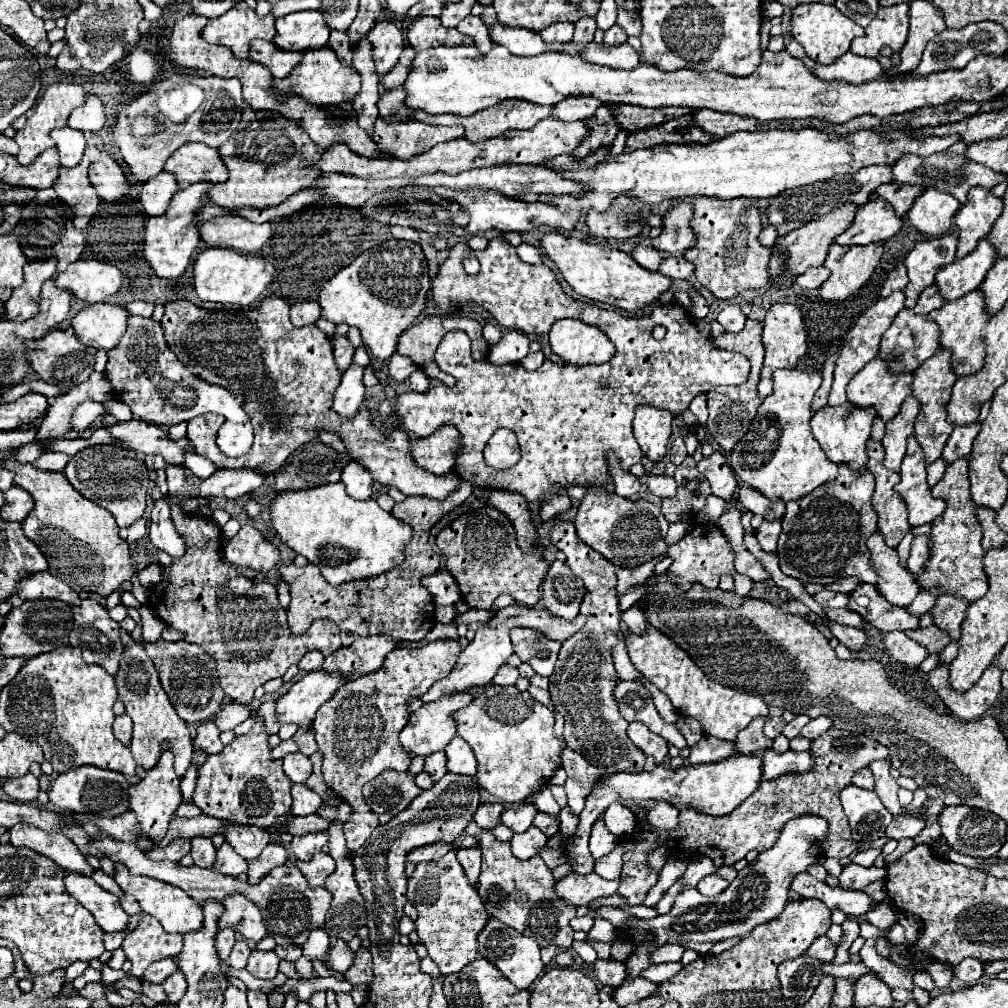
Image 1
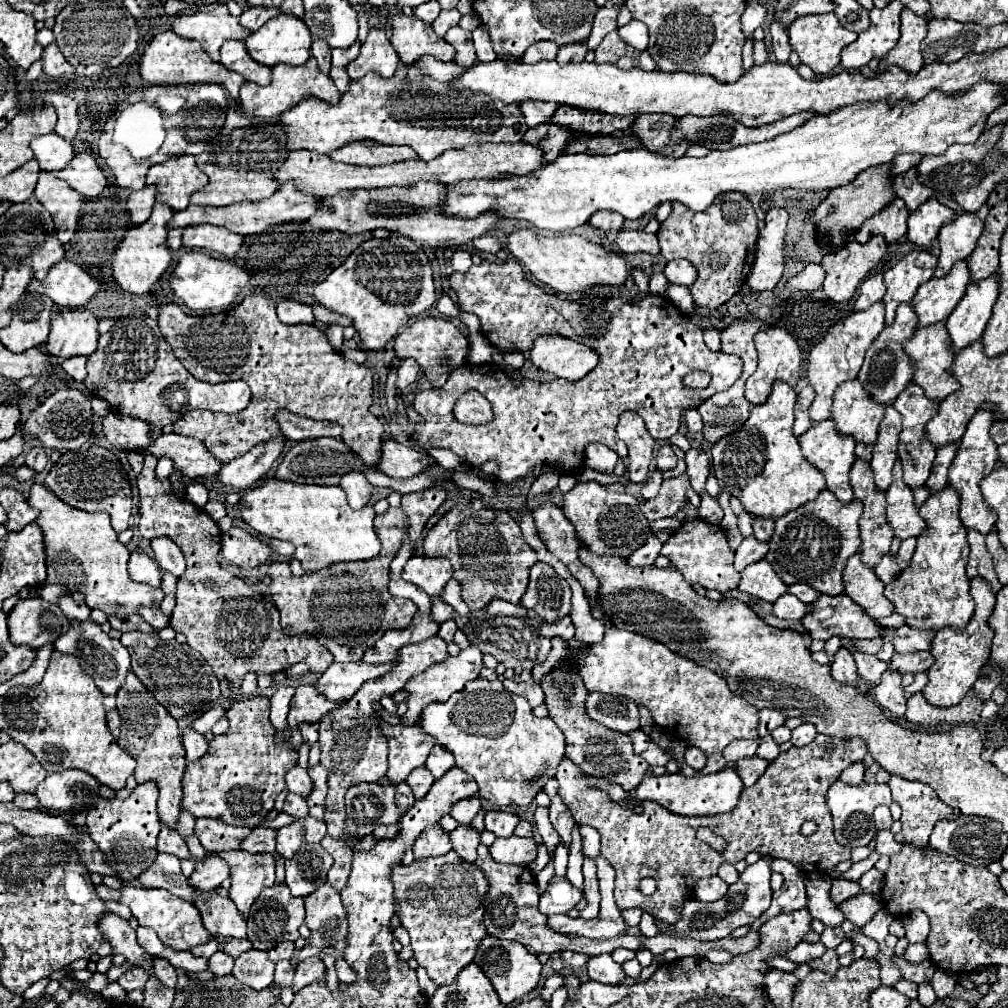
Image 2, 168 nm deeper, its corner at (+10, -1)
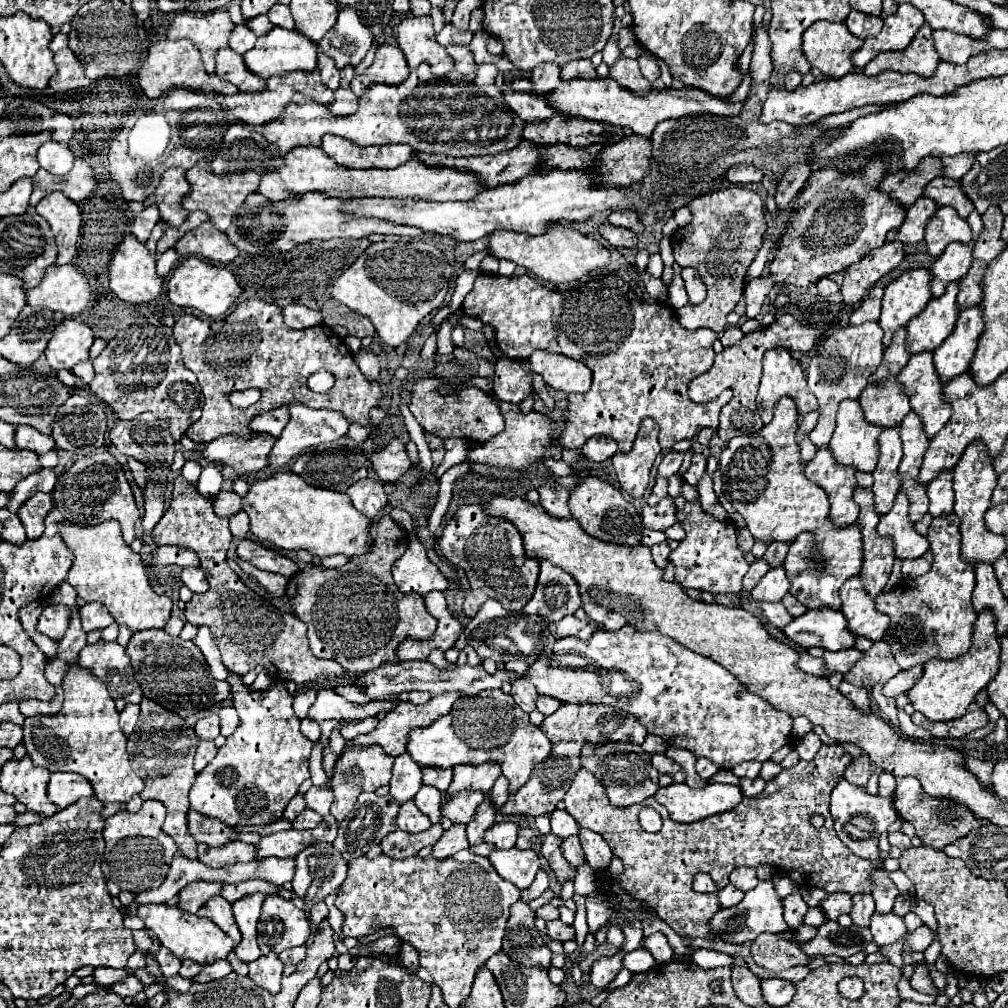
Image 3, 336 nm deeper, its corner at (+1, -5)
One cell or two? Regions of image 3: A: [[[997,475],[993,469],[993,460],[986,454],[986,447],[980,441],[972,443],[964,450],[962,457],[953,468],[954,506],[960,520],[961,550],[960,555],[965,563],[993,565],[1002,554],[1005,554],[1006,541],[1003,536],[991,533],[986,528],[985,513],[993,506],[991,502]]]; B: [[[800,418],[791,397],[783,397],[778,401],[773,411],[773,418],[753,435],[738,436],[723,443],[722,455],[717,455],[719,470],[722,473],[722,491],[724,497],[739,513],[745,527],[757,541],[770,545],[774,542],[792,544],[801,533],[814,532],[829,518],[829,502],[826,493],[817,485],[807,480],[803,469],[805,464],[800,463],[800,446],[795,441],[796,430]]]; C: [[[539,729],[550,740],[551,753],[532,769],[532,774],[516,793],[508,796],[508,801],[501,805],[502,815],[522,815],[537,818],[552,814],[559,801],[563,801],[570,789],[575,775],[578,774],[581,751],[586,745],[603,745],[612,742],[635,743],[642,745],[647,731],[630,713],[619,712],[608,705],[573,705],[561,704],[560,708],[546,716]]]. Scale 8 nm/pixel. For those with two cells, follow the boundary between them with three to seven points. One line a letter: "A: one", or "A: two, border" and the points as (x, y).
A: one
B: one
C: one

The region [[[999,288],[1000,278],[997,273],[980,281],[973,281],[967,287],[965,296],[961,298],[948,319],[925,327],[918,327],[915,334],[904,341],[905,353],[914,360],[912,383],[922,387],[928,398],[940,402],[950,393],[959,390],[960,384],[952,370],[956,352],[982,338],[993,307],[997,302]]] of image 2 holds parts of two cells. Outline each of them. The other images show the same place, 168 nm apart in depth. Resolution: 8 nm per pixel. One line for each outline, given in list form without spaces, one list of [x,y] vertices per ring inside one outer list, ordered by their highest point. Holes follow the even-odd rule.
[[[997,273],[969,284],[965,296],[946,319],[947,331],[956,352],[982,338],[997,302],[999,288],[1000,278]]]
[[[946,320],[918,327],[910,339],[904,341],[903,349],[909,358],[914,360],[914,375],[912,383],[922,387],[928,398],[943,401],[945,397],[958,391],[960,384],[953,374],[953,360],[955,360],[956,349],[954,348],[949,331],[947,331]]]

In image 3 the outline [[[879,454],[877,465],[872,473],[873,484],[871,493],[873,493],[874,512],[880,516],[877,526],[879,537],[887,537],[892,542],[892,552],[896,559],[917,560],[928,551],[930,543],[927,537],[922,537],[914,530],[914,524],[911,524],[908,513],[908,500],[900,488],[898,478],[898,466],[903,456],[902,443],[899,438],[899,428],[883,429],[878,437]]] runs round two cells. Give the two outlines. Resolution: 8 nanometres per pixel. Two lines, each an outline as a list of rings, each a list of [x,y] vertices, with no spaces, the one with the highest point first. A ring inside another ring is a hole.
[[[899,428],[883,429],[878,437],[879,454],[877,465],[872,473],[874,512],[886,515],[894,506],[895,498],[901,490],[898,466],[903,456]]]
[[[900,490],[894,506],[886,515],[880,516],[877,526],[879,537],[887,537],[892,542],[892,552],[896,559],[917,560],[928,551],[930,543],[914,530],[908,513],[908,500]]]

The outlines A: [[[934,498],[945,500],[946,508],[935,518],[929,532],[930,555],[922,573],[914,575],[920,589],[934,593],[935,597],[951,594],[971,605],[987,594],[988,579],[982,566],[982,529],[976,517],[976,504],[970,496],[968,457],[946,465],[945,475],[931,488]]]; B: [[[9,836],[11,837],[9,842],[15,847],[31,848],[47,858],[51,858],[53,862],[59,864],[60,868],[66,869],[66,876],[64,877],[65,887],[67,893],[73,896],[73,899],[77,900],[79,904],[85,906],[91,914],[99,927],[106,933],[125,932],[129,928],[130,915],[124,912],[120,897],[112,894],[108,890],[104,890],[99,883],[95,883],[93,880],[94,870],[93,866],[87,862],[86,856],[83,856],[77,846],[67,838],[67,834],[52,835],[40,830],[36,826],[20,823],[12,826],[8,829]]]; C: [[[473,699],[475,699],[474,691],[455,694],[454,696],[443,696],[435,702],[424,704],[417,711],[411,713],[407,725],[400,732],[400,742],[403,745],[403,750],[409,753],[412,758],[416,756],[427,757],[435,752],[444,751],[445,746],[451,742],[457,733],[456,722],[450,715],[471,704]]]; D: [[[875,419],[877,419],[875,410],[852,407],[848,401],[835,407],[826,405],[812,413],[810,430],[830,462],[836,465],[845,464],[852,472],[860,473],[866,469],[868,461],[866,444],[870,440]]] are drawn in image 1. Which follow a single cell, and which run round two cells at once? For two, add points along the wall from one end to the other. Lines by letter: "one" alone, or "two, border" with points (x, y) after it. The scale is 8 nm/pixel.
A: one
B: two, border (66, 871), (82, 872), (92, 877)
C: one
D: one

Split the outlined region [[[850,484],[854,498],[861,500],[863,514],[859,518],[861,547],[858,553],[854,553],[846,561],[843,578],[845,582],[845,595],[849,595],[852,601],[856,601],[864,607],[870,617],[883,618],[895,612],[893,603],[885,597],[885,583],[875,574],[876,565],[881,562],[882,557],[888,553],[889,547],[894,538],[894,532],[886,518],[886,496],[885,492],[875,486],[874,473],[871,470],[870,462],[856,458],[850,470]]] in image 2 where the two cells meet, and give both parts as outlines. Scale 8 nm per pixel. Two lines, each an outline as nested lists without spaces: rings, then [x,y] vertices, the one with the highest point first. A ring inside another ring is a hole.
[[[856,458],[850,470],[850,484],[854,494],[854,498],[861,500],[863,514],[859,518],[859,528],[861,537],[861,554],[863,562],[869,567],[876,567],[881,562],[882,557],[888,553],[889,547],[894,538],[894,532],[891,525],[888,524],[886,518],[886,496],[885,492],[875,486],[874,473],[871,470],[870,462],[861,458]]]
[[[861,550],[846,561],[843,578],[845,595],[864,607],[870,617],[877,620],[895,612],[893,603],[884,595],[885,583],[877,577],[875,568],[863,562]]]

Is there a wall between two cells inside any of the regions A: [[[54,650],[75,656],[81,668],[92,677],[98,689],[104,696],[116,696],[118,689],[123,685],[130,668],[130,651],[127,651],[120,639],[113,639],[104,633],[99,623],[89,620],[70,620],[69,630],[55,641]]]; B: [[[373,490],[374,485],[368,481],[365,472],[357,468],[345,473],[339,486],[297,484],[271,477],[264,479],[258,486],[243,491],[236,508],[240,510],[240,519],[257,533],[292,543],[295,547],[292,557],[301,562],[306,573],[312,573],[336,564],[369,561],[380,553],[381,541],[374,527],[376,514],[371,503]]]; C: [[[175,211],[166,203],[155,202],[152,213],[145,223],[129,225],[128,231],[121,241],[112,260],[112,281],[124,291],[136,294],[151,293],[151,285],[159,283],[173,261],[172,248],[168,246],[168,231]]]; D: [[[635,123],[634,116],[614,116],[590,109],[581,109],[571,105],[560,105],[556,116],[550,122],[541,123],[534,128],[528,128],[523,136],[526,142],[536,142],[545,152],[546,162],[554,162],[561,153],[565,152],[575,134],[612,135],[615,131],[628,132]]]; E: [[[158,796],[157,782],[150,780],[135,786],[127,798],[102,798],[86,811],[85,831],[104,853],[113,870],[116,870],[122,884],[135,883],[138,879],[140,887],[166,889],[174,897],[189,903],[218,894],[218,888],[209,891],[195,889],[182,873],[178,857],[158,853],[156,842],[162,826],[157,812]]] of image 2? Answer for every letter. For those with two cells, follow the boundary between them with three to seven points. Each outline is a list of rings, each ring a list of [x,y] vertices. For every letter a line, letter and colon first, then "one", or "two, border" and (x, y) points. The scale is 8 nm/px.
A: one
B: two, border (339, 486), (345, 494), (347, 503), (353, 509), (370, 503)
C: one
D: two, border (551, 121), (565, 124), (575, 133)
E: two, border (158, 853), (151, 864), (138, 875), (138, 879)

